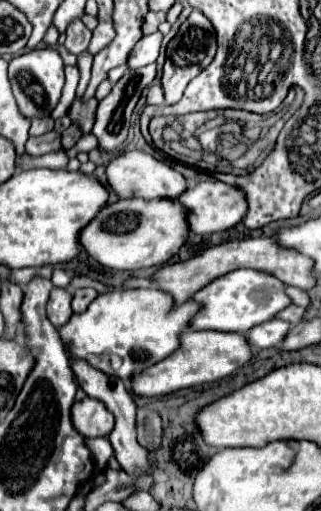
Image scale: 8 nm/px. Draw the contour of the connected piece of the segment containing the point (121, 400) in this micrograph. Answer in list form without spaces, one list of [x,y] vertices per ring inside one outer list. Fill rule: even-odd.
[[[70,357],[70,367],[74,371],[74,377],[76,377],[76,383],[86,391],[88,397],[92,399],[98,399],[102,401],[116,417],[116,427],[112,429],[112,433],[108,435],[112,447],[114,447],[114,457],[116,461],[120,463],[120,467],[134,479],[140,479],[140,477],[146,477],[148,475],[148,451],[146,447],[142,447],[136,439],[136,405],[126,389],[126,385],[122,383],[122,379],[118,377],[110,377],[98,369],[94,369],[88,361],[84,359],[78,359],[78,357]]]

